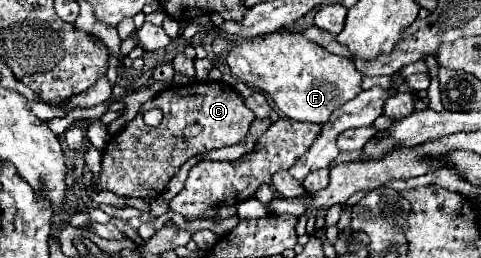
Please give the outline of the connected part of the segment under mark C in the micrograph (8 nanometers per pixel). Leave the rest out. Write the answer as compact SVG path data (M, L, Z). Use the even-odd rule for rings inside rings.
M192 82L186 86L170 86L154 100L142 104L138 116L118 134L114 134L102 154L100 176L94 182L94 190L110 190L116 196L126 198L158 198L168 180L180 170L180 166L200 154L216 148L238 144L254 120L254 112L244 106L242 96L224 82ZM150 108L160 108L164 120L160 126L150 128L144 124L142 114Z

